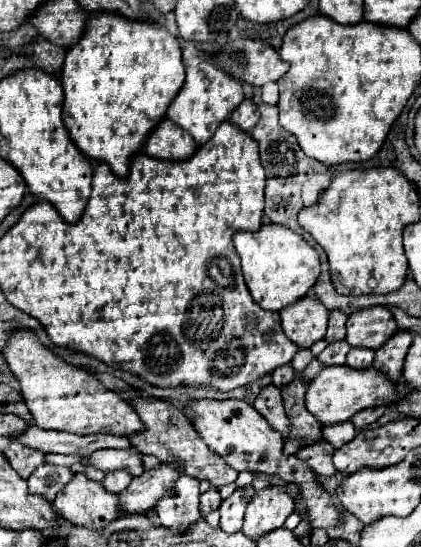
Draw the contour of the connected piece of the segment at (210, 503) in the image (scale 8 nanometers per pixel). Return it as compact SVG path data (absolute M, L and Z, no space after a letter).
M210 488L208 492L204 492L200 496L200 510L202 510L202 514L208 514L210 510L216 510L220 506L220 502L222 502L222 498L220 498L218 490Z

